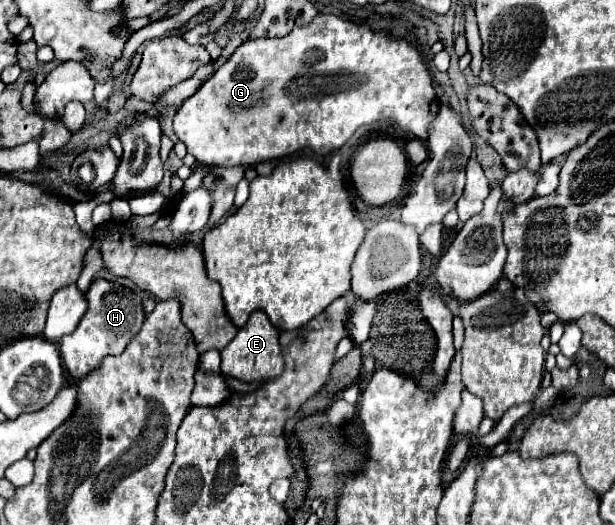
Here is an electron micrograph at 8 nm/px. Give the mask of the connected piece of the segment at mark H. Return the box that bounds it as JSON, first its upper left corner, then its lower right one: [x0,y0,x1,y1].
[60,279,144,379]

